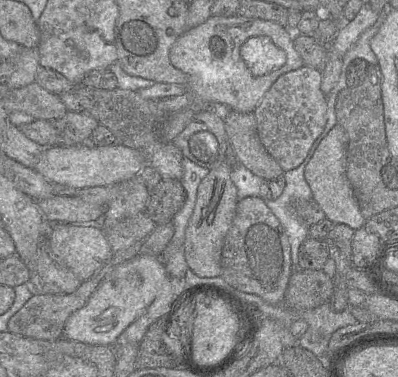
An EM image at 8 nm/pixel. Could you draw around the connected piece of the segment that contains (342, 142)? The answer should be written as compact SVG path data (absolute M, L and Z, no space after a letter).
M336 124L321 140L305 167L305 179L314 200L334 224L345 224L353 230L365 227L366 220L360 212L357 199L347 177L348 136L340 124Z

